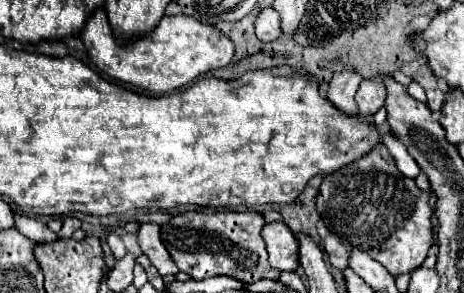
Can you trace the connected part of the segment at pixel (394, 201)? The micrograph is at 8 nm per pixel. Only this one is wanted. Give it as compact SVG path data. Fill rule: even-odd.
M377 145L377 149L371 149L371 153L361 157L361 161L353 161L325 177L317 195L317 211L327 229L341 241L345 241L345 245L363 249L377 263L381 263L393 277L397 277L401 273L411 273L417 267L421 267L429 247L433 245L433 209L429 201L431 193L419 189L415 185L415 179L405 177L397 169L389 149L385 145Z

